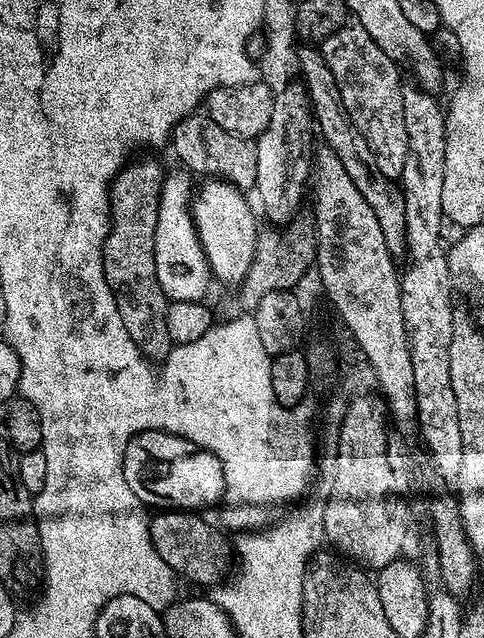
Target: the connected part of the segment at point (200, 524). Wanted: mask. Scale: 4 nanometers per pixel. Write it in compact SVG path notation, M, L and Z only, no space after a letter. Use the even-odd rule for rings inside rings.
M182 510L156 511L149 520L151 525L151 541L153 542L153 550L157 550L161 562L165 562L165 566L172 568L175 571L176 577L183 579L184 576L185 579L192 580L195 584L214 586L220 583L232 571L233 544L230 539L227 541L209 521L202 520L201 517L202 515L194 512L184 512Z

